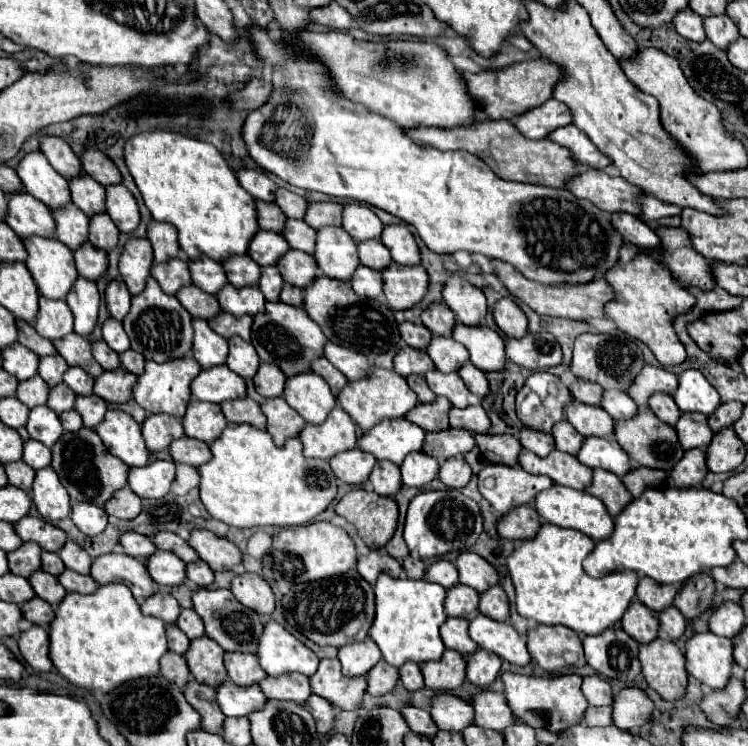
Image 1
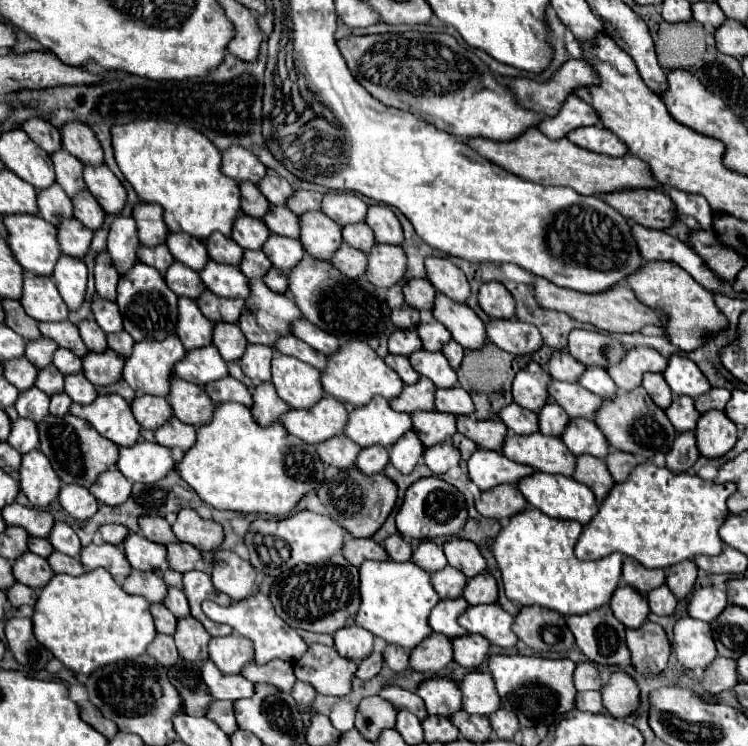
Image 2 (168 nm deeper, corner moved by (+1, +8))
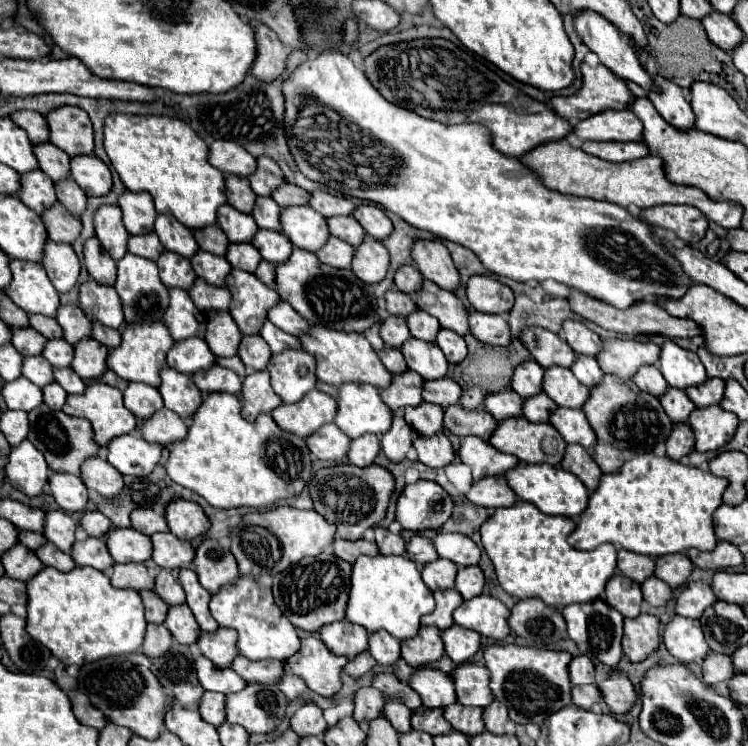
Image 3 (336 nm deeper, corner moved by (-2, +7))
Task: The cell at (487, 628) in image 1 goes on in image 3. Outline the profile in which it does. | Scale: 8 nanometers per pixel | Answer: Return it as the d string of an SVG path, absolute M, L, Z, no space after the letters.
M486 593L464 601L452 613L452 617L454 617L456 625L472 629L472 631L476 631L484 637L496 639L496 641L502 641L510 633L508 607L500 599L486 595Z

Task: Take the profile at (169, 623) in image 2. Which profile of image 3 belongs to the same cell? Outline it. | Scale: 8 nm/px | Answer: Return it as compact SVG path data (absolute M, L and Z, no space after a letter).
M142 589L138 591L142 601L144 601L144 607L146 607L146 621L148 623L162 623L166 619L166 613L168 613L168 605L154 593L154 591L148 591L148 589Z

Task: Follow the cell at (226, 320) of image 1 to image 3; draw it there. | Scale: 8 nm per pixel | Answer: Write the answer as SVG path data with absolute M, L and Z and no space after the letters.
M196 277L194 281L194 287L190 287L190 297L194 301L194 305L208 313L208 311L214 311L214 309L222 309L226 311L228 305L230 305L230 291L226 287L214 287L214 285L208 285L206 281L202 281L200 277Z

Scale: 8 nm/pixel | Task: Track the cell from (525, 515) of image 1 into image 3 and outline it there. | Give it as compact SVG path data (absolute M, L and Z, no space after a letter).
M484 477L482 481L474 481L466 497L474 505L480 505L486 509L510 507L516 503L516 495L508 487L504 477Z

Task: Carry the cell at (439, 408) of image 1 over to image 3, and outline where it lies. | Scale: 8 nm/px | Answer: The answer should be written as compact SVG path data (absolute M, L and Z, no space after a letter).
M408 369L406 373L392 373L390 387L380 389L378 393L392 411L398 411L402 407L422 403L422 383L424 379Z

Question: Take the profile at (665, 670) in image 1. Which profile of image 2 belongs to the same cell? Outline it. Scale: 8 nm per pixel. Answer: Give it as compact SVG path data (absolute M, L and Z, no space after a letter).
M647 622L643 628L627 630L627 646L631 650L631 662L643 676L661 674L673 652L673 646L659 624Z

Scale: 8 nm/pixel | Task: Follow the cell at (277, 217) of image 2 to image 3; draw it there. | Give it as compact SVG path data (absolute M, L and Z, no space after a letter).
M256 197L254 209L250 213L258 227L270 229L270 231L282 231L280 229L280 207L270 197Z

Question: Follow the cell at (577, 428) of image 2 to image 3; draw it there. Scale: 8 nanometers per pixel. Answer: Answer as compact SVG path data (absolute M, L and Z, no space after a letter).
M558 407L558 409L554 409L554 413L550 413L550 423L558 429L558 433L562 435L562 439L566 443L578 443L588 451L596 443L594 431L586 423L586 417L584 417L582 409L562 409L562 407Z

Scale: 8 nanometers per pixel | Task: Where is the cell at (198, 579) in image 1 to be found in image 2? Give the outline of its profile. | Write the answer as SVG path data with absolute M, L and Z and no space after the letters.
M167 544L167 558L173 570L185 574L187 570L195 570L197 562L203 562L203 556L191 544Z

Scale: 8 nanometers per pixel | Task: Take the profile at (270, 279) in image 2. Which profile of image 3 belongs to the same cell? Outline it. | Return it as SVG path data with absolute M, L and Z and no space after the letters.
M260 261L260 265L258 265L258 271L254 271L254 275L262 281L262 283L266 283L266 285L272 285L274 283L274 265L270 263L270 261Z

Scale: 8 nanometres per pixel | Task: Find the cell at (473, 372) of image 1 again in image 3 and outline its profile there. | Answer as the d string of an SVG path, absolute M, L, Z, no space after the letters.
M440 329L438 331L436 345L444 351L448 363L460 363L466 357L466 353L468 353L464 339L458 333L450 331L450 329Z

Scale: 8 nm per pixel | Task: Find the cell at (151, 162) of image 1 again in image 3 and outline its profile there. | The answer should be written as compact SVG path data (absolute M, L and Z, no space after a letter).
M114 113L104 119L104 149L126 189L148 191L158 213L172 213L188 229L216 223L216 209L226 203L224 173L208 163L208 147L188 123L172 117Z

